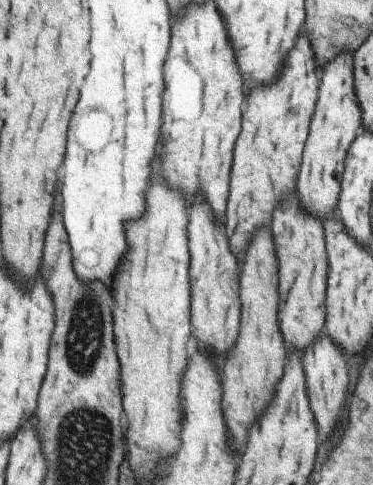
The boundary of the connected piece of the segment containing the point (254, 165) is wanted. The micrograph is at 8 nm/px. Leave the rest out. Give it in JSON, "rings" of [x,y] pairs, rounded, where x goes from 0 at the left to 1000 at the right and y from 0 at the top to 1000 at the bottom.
{"rings":[[[804,68],[794,80],[794,93],[777,101],[767,134],[756,142],[756,155],[727,177],[676,179],[670,200],[660,196],[660,229],[646,237],[646,264],[638,272],[622,309],[617,342],[617,402],[611,402],[611,431],[606,431],[606,456],[598,460],[598,482],[606,487],[614,515],[638,538],[638,551],[649,546],[657,515],[673,499],[676,480],[697,468],[724,464],[724,447],[735,427],[751,419],[751,410],[783,404],[799,365],[804,328],[815,287],[826,278],[826,260],[839,235],[850,184],[855,177],[855,146],[839,124],[839,109],[820,76]]]}

